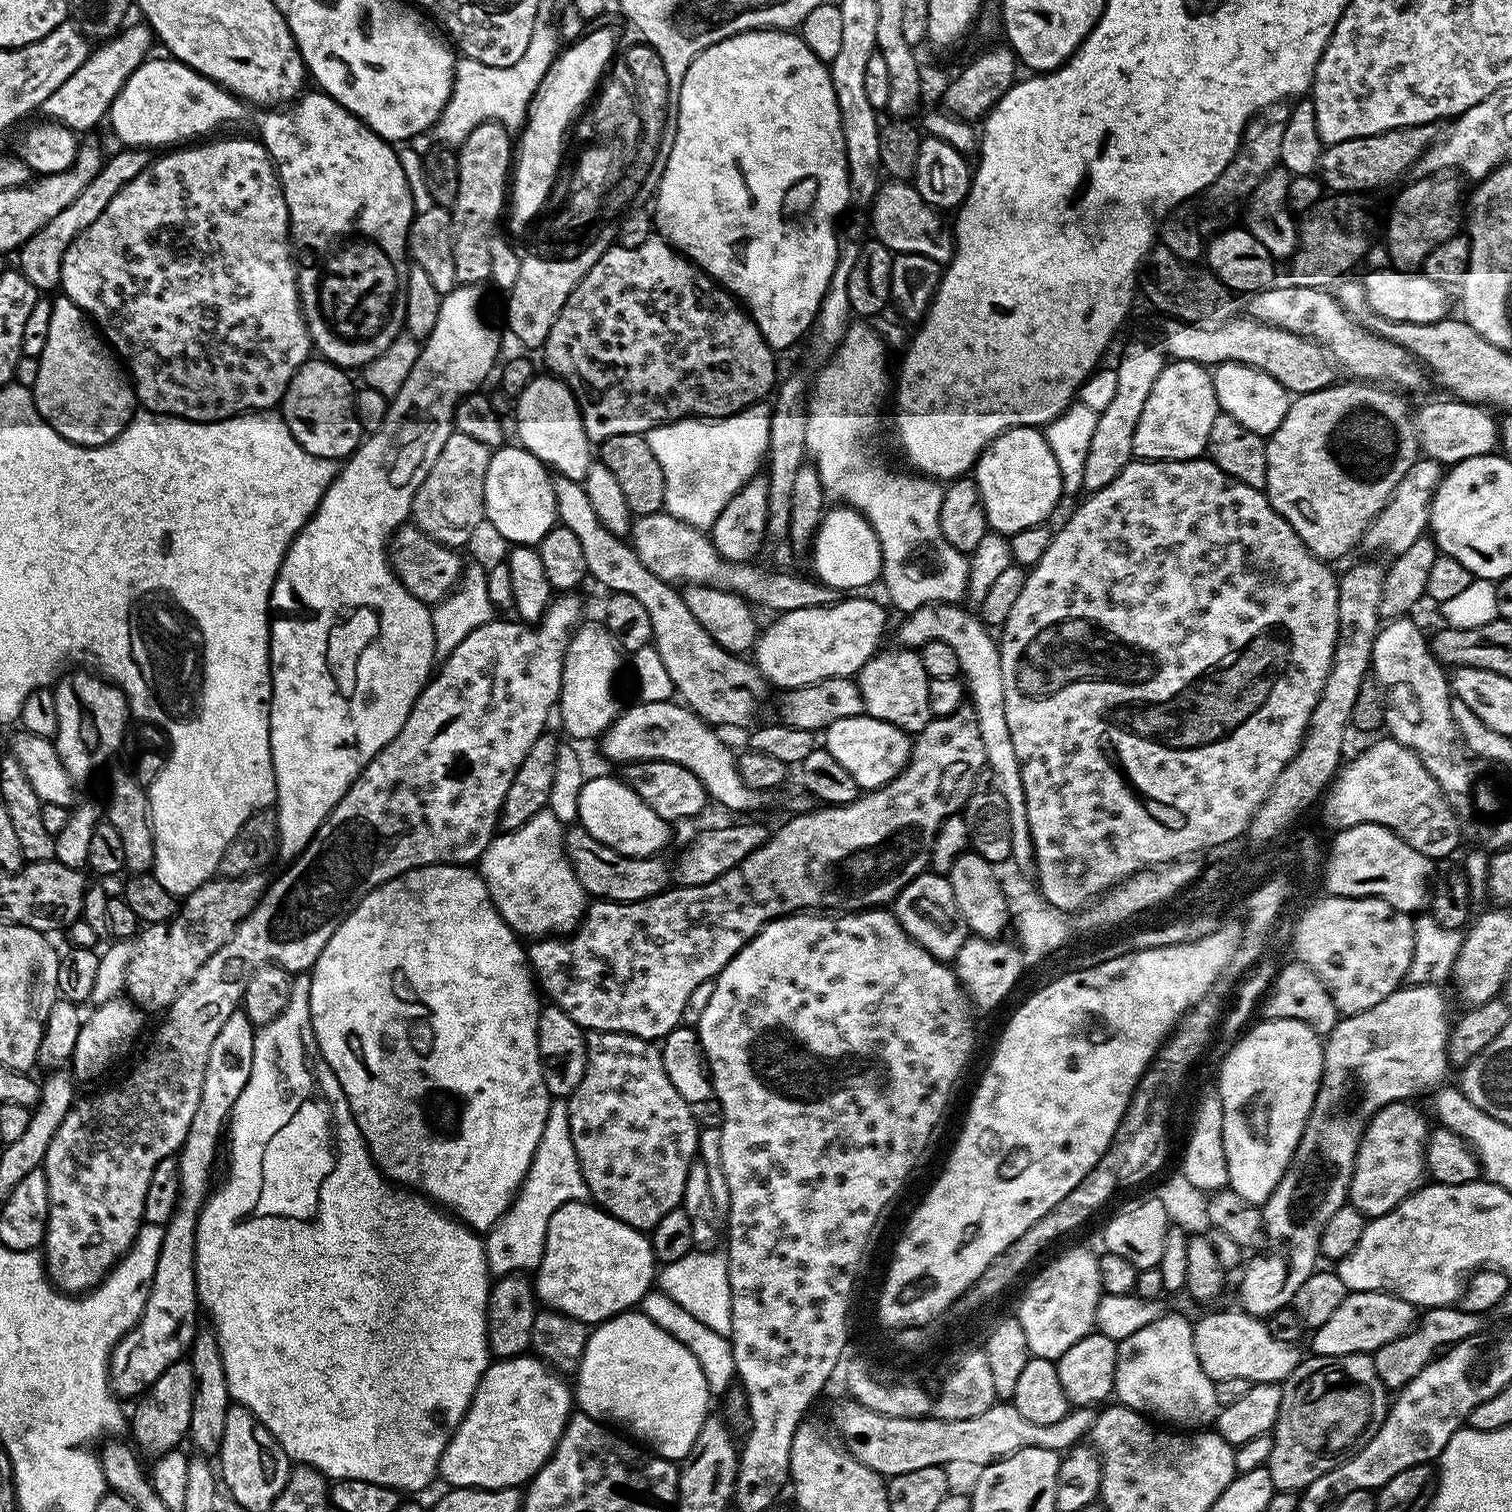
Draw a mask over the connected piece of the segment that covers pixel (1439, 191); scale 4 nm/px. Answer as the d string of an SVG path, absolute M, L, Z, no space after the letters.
M1428 174L1423 178L1424 180L1416 180L1412 185L1409 186L1408 189L1405 190L1404 193L1401 194L1400 197L1396 200L1396 206L1393 208L1392 213L1388 216L1388 233L1385 234L1384 240L1388 243L1388 256L1390 259L1391 267L1399 268L1401 270L1416 270L1423 265L1424 259L1426 258L1426 254L1430 254L1430 250L1434 250L1434 246L1438 246L1442 242L1446 242L1446 238L1450 238L1451 236L1457 235L1461 231L1462 228L1462 220L1460 224L1460 184L1461 181L1457 179L1455 175L1452 174Z

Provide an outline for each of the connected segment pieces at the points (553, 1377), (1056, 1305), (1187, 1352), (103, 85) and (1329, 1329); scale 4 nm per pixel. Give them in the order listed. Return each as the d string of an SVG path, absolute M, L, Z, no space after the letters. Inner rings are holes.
M525 1354L523 1356L505 1356L489 1363L487 1370L482 1374L476 1389L472 1394L472 1401L468 1403L468 1408L464 1411L464 1417L460 1423L452 1429L452 1434L448 1438L448 1444L444 1452L440 1455L440 1466L438 1469L439 1479L445 1480L445 1485L453 1488L520 1488L527 1485L528 1481L536 1475L536 1471L546 1463L552 1456L552 1451L556 1449L556 1443L562 1438L564 1428L568 1424L568 1417L574 1412L574 1392L563 1375L555 1368L549 1366L535 1354Z
M1072 1248L1052 1260L1032 1281L1020 1300L1020 1309L1014 1312L1026 1334L1026 1346L1032 1356L1057 1361L1074 1342L1093 1331L1096 1311L1102 1295L1098 1278L1098 1256L1094 1251Z
M1168 1312L1120 1340L1116 1347L1113 1388L1117 1401L1178 1428L1198 1430L1209 1427L1219 1415L1220 1407L1215 1397L1215 1381L1202 1370L1194 1352L1193 1330L1190 1320Z
M129 23L127 27L116 33L115 36L103 41L99 46L89 51L86 62L46 98L42 105L42 112L49 121L64 124L77 134L88 132L99 120L103 121L112 108L112 103L117 94L122 90L126 78L138 70L138 66L149 59L148 52L154 45L154 33L147 23ZM132 24L132 25L131 25Z
M1349 1292L1342 1306L1334 1310L1334 1315L1311 1333L1311 1351L1317 1356L1345 1356L1359 1352L1374 1354L1386 1346L1386 1342L1394 1342L1394 1338L1402 1338L1412 1331L1417 1320L1417 1309L1410 1302L1388 1292Z

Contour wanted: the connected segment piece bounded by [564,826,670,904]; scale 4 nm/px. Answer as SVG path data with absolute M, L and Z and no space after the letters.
M579 826L569 827L564 834L564 852L568 856L570 866L583 886L585 893L596 900L617 900L619 904L633 904L635 900L647 900L649 896L656 896L665 891L670 884L670 868L660 861L659 855L627 856L594 838Z

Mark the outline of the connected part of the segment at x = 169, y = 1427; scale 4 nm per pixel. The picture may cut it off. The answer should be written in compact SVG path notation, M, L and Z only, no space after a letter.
M181 1358L174 1361L170 1366L166 1366L166 1370L162 1370L162 1374L158 1374L158 1378L148 1388L148 1391L139 1397L140 1405L136 1408L136 1413L130 1416L130 1432L132 1428L132 1436L135 1447L141 1453L149 1452L152 1458L161 1456L163 1452L170 1452L181 1447L180 1439L183 1441L188 1435L188 1427L190 1426L190 1410L192 1409L192 1395L194 1394L194 1386L196 1379L194 1378L194 1370L191 1363L187 1359Z

